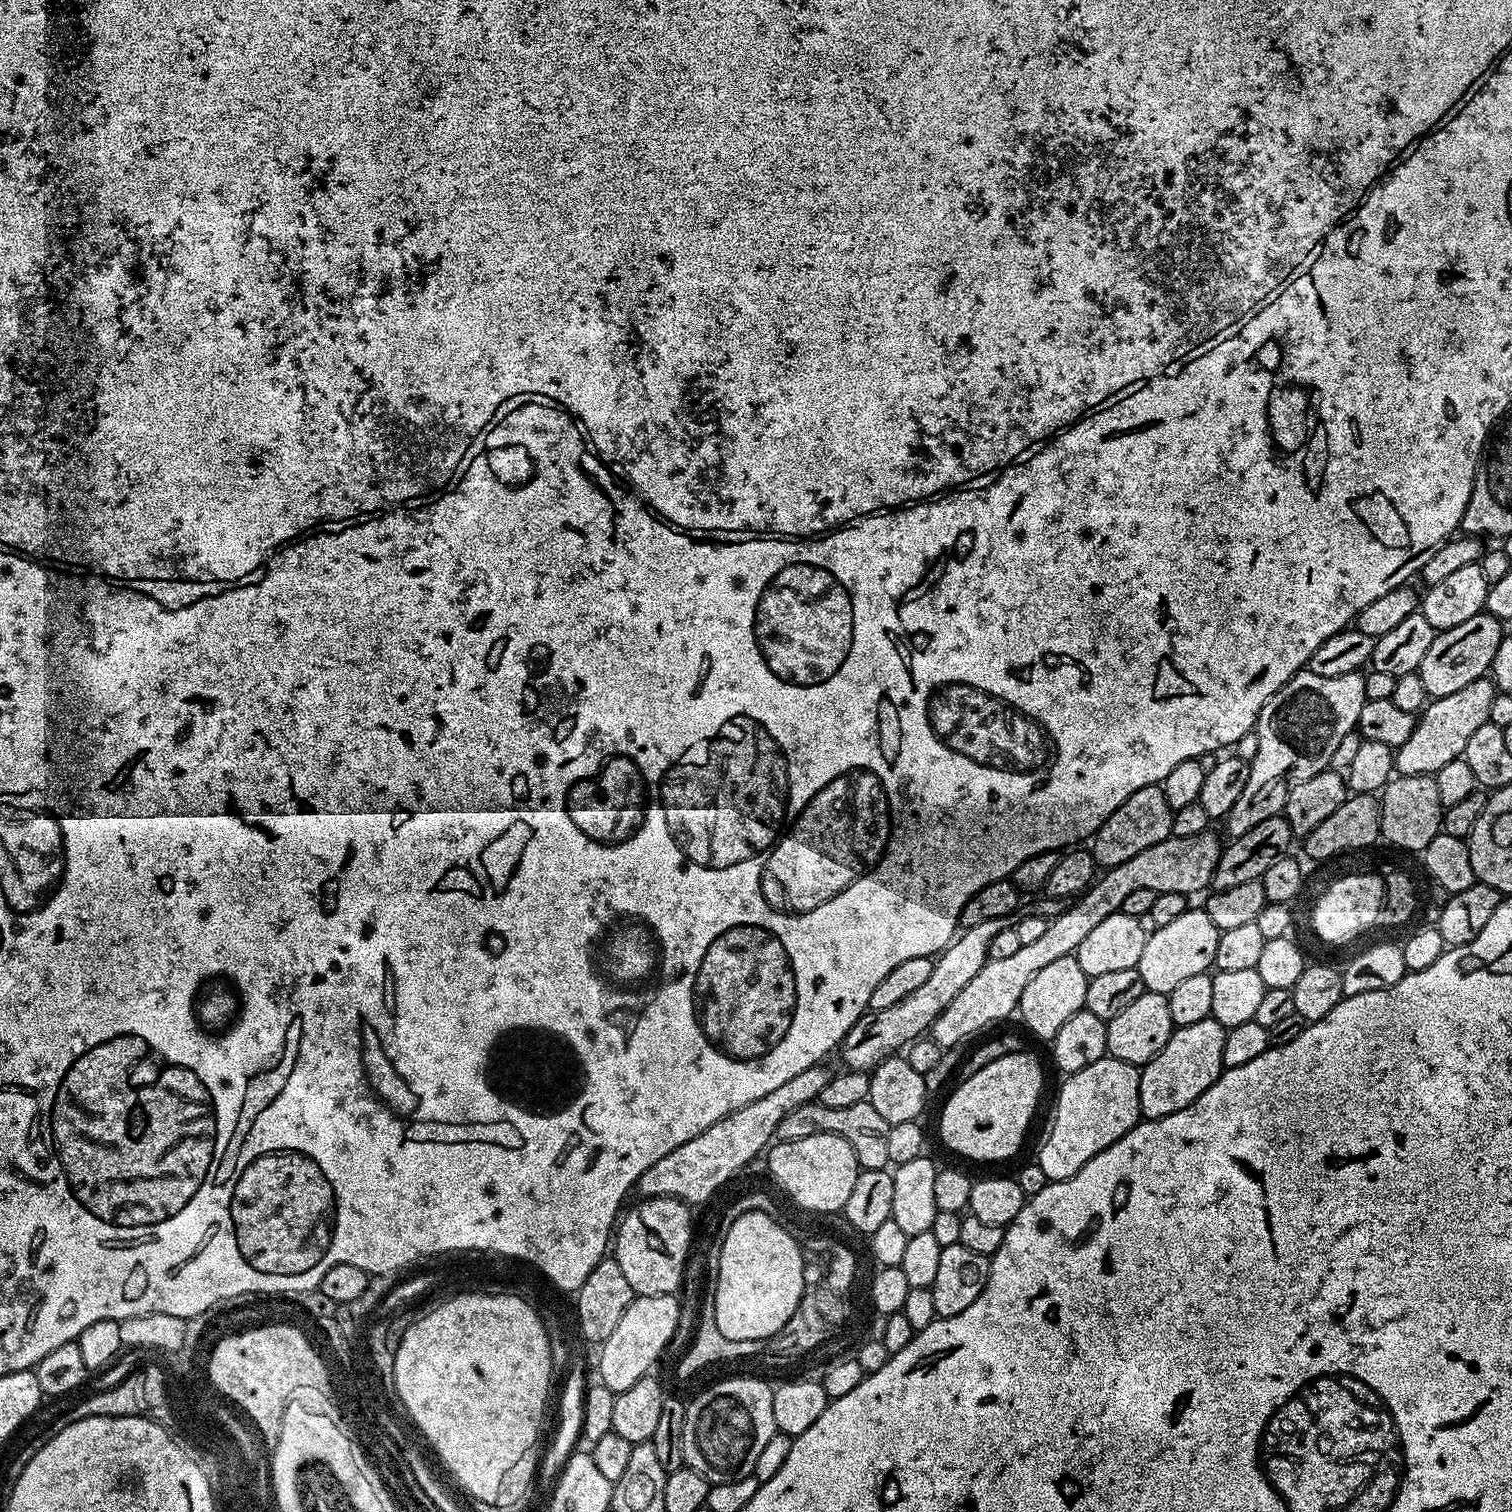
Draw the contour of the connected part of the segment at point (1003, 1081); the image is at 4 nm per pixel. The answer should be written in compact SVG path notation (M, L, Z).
M1027 1050L1006 1054L973 1076L965 1076L940 1112L940 1136L952 1152L968 1160L1008 1160L1024 1144L1032 1115L1040 1104L1044 1068Z

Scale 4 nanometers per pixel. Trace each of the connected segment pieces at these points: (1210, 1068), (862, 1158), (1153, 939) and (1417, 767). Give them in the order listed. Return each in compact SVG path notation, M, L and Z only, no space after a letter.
M1211 1018L1202 1022L1194 1022L1194 1026L1182 1026L1173 1031L1166 1046L1158 1050L1158 1054L1149 1064L1140 1068L1140 1115L1144 1120L1161 1120L1164 1116L1190 1106L1220 1077L1220 1073L1225 1069L1222 1062L1225 1031L1222 1025Z
M869 1100L857 1102L854 1106L841 1106L831 1109L830 1106L822 1106L819 1102L813 1102L806 1106L798 1106L798 1110L790 1110L782 1122L778 1122L778 1130L775 1134L777 1141L797 1140L806 1138L810 1134L838 1134L854 1146L854 1154L858 1158L861 1169L878 1170L887 1169L890 1164L889 1139L892 1125L874 1110Z
M1200 906L1189 907L1187 912L1182 913L1179 918L1174 918L1174 922L1166 926L1153 927L1148 932L1142 958L1138 958L1135 967L1142 974L1145 989L1167 994L1186 978L1208 972L1214 965L1214 954L1218 954L1220 934L1220 928L1210 922L1210 914L1206 914Z
M1483 676L1457 693L1433 699L1421 711L1410 738L1395 751L1395 771L1404 776L1433 775L1442 766L1446 766L1446 763L1459 759L1474 731L1487 723L1497 691L1495 681Z

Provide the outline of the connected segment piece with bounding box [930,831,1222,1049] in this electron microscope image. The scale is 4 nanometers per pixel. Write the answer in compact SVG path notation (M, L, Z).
M1211 831L1190 838L1171 835L1167 840L1158 842L1158 846L1150 846L1150 850L1134 854L1130 862L1122 862L1122 866L1107 869L1079 899L1069 903L1064 911L1048 920L1046 931L1037 940L1027 946L1020 946L1013 956L988 959L982 970L978 970L973 980L960 991L958 998L954 998L954 1002L950 1002L950 1006L938 1014L930 1029L931 1040L939 1044L941 1049L954 1048L963 1045L963 1040L978 1035L983 1028L1006 1019L1011 1012L1013 1015L1020 1007L1022 990L1026 990L1030 978L1034 978L1038 970L1055 962L1057 958L1073 955L1076 947L1089 936L1090 930L1094 930L1102 918L1120 911L1122 898L1134 890L1154 890L1158 894L1173 892L1191 897L1192 892L1200 892L1204 887L1207 889L1212 883L1212 875L1222 851L1219 838L1212 835Z

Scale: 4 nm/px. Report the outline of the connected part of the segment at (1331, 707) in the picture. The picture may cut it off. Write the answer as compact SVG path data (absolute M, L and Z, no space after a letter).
M1301 670L1296 672L1262 706L1256 719L1255 733L1258 738L1258 754L1248 766L1246 787L1238 802L1229 810L1229 837L1235 838L1254 830L1258 822L1279 816L1290 798L1290 790L1306 778L1325 771L1334 758L1334 750L1346 734L1356 731L1358 714L1362 714L1366 686L1360 672L1338 674L1338 678L1322 678L1318 674Z

